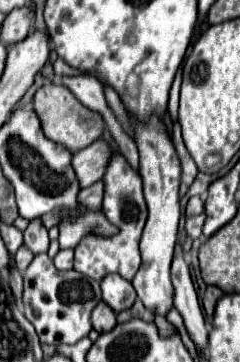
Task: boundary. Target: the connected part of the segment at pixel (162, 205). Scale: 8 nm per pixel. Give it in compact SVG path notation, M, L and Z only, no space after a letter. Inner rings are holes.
M130 117L136 127L136 145L140 151L140 177L144 181L144 197L148 203L148 221L140 241L142 265L132 279L132 285L138 293L138 299L150 309L154 315L166 317L172 303L172 281L170 281L170 263L176 243L178 219L180 219L180 203L178 203L178 185L180 185L180 161L174 151L174 145L166 133L166 127L152 117L148 123L138 123Z

